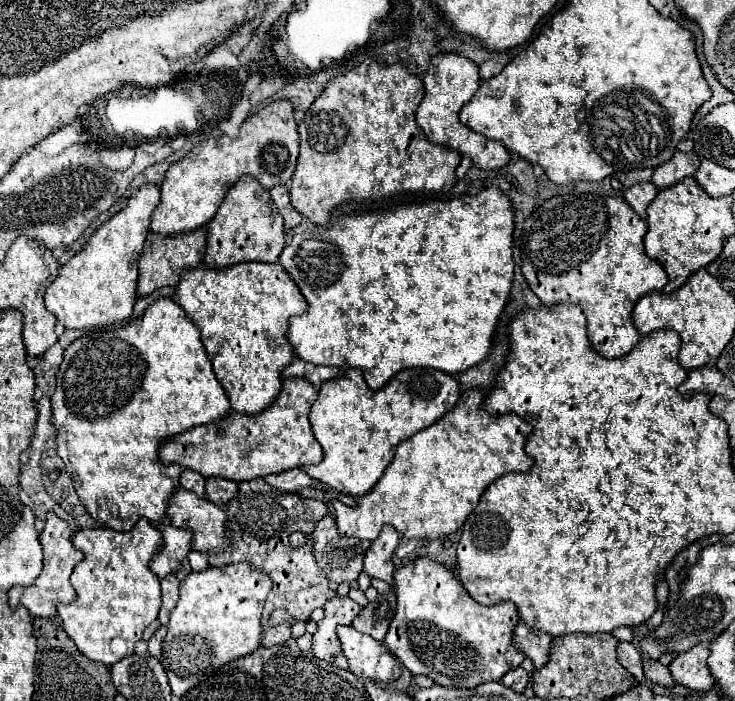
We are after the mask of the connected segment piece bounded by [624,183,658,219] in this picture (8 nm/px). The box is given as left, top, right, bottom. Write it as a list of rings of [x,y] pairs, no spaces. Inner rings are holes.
[[[636,183],[624,193],[624,199],[642,219],[646,219],[646,207],[656,197],[656,193],[658,189],[652,183]]]

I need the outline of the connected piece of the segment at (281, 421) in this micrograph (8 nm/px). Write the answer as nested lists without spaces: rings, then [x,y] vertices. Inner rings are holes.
[[[284,379],[278,399],[266,411],[258,415],[230,411],[230,415],[222,421],[184,431],[162,445],[160,461],[164,465],[178,463],[202,473],[204,477],[226,477],[238,483],[294,467],[318,465],[324,459],[324,451],[308,421],[316,395],[318,391],[312,383],[306,383],[306,379]]]

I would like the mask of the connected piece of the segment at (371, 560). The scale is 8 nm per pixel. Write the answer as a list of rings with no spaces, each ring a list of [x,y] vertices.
[[[390,525],[382,527],[378,539],[372,541],[372,545],[364,557],[364,571],[370,577],[382,579],[392,585],[392,579],[394,579],[392,555],[398,547],[398,541],[400,541],[400,537],[398,537],[398,531],[394,531],[394,527],[390,527]]]

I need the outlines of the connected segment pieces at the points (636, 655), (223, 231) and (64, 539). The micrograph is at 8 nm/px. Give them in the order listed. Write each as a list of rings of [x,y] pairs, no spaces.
[[[620,643],[618,645],[618,661],[620,665],[632,673],[632,677],[642,683],[644,681],[644,667],[642,667],[642,655],[638,651],[638,647],[634,647],[632,643]]]
[[[242,175],[238,183],[230,187],[214,219],[206,225],[206,255],[204,263],[210,269],[232,267],[242,261],[278,261],[284,249],[284,225],[282,215],[270,203],[268,191],[250,175]]]
[[[48,513],[46,527],[40,535],[42,547],[44,547],[44,569],[38,581],[34,581],[30,587],[22,589],[20,603],[34,615],[34,617],[54,617],[58,603],[70,603],[76,599],[76,591],[70,585],[68,577],[72,569],[84,559],[82,551],[78,551],[72,543],[72,531],[64,519],[60,519],[56,513]]]

